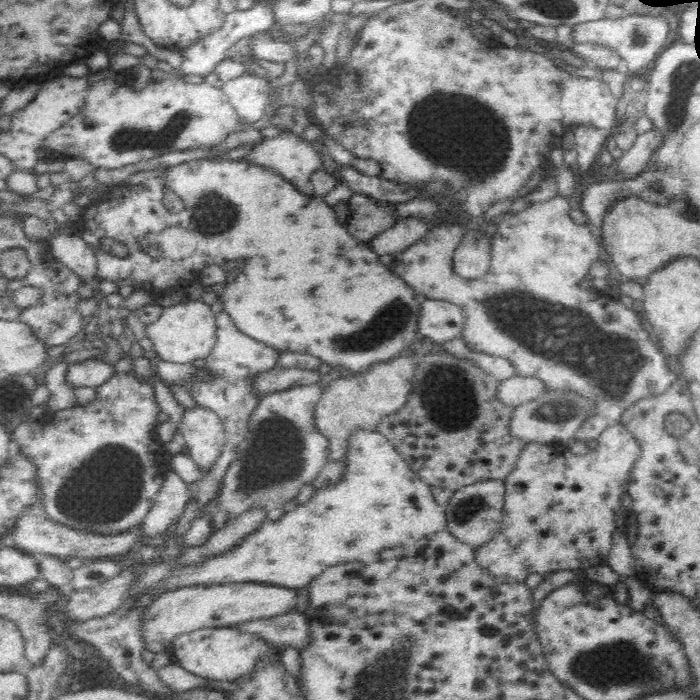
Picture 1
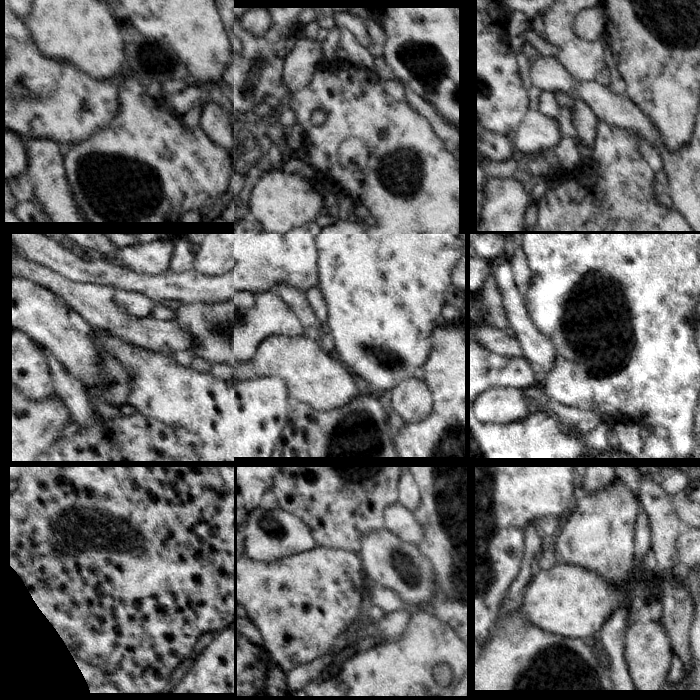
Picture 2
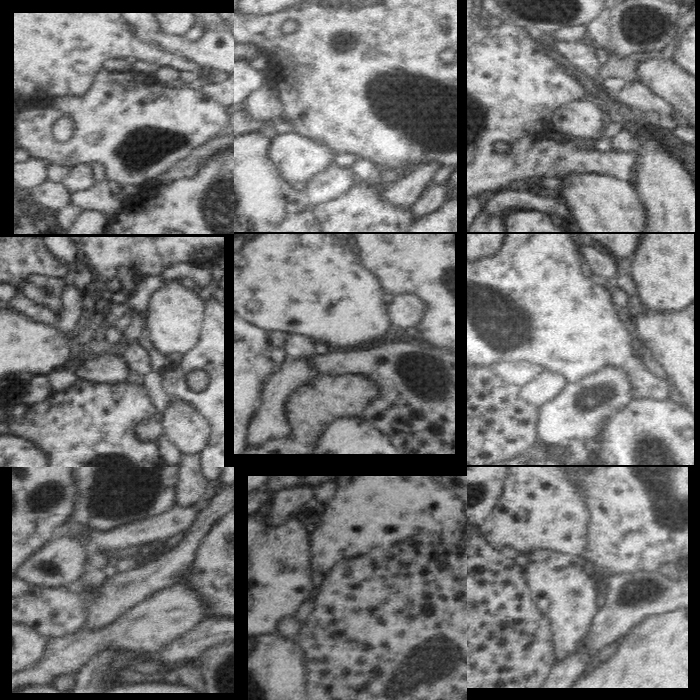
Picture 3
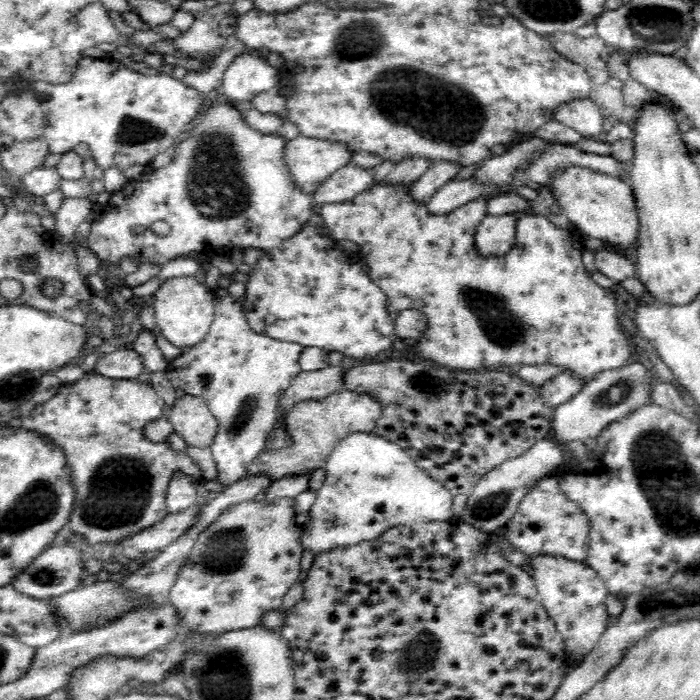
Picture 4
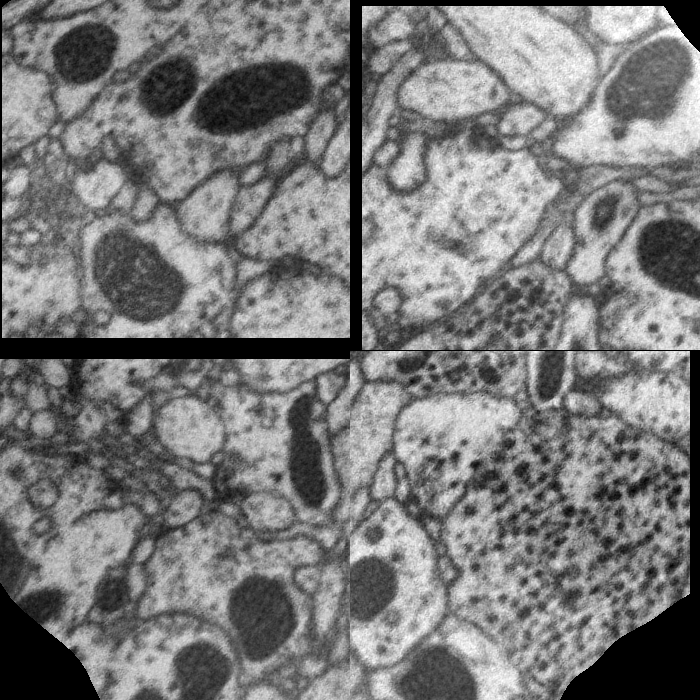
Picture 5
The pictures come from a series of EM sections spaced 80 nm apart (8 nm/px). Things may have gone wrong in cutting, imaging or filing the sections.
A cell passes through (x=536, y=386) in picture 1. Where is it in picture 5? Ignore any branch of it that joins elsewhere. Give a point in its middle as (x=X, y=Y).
(x=557, y=249)

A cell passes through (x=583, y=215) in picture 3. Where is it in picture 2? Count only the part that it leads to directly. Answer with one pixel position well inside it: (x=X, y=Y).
(x=598, y=537)

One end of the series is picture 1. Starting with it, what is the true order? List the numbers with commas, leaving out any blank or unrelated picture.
1, 2, 3, 4, 5

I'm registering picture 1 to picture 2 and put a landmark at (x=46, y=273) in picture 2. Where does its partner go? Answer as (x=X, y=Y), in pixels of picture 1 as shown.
(x=138, y=595)

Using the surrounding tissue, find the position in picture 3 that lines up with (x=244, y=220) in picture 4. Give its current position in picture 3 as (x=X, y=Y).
(x=234, y=218)

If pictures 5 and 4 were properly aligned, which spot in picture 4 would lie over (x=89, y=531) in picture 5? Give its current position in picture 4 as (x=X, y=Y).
(x=39, y=322)

